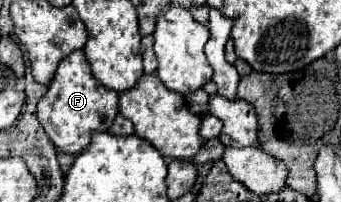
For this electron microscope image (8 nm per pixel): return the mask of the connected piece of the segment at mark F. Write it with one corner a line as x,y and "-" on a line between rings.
73,51
59,63
59,69
49,85
47,95
37,103
37,117
45,127
51,143
67,155
79,155
89,147
93,131
109,131
113,119
119,113
119,95
105,89
91,75
91,67
83,51

